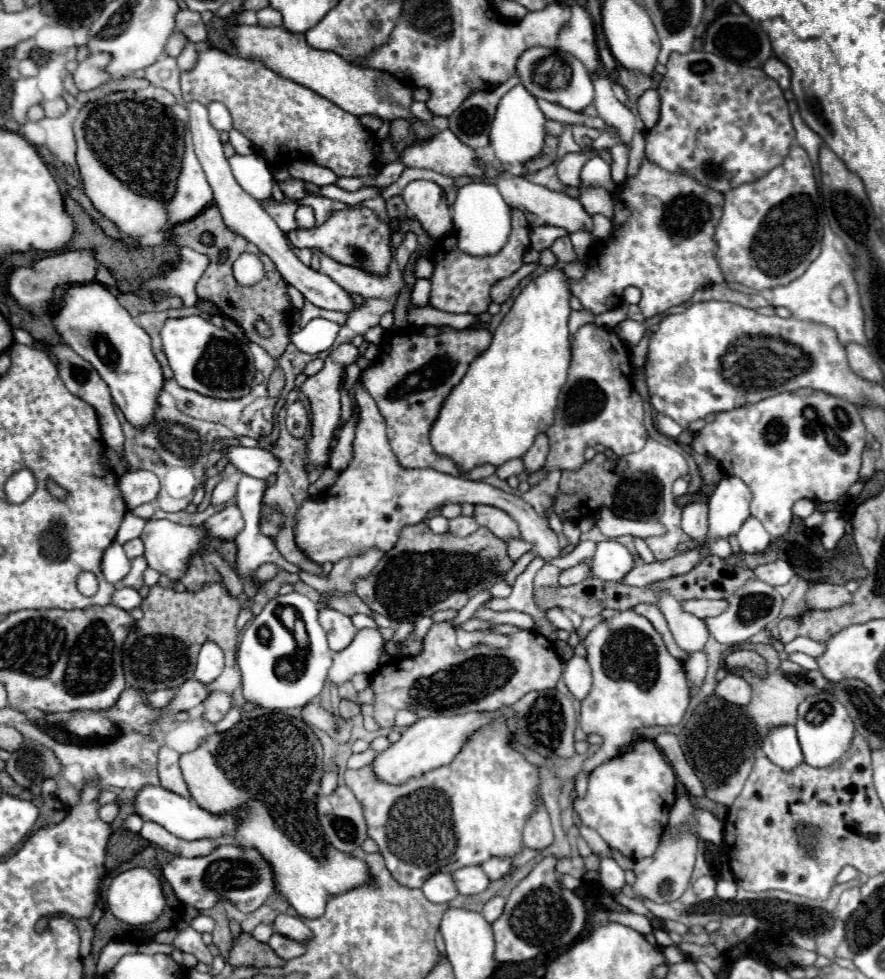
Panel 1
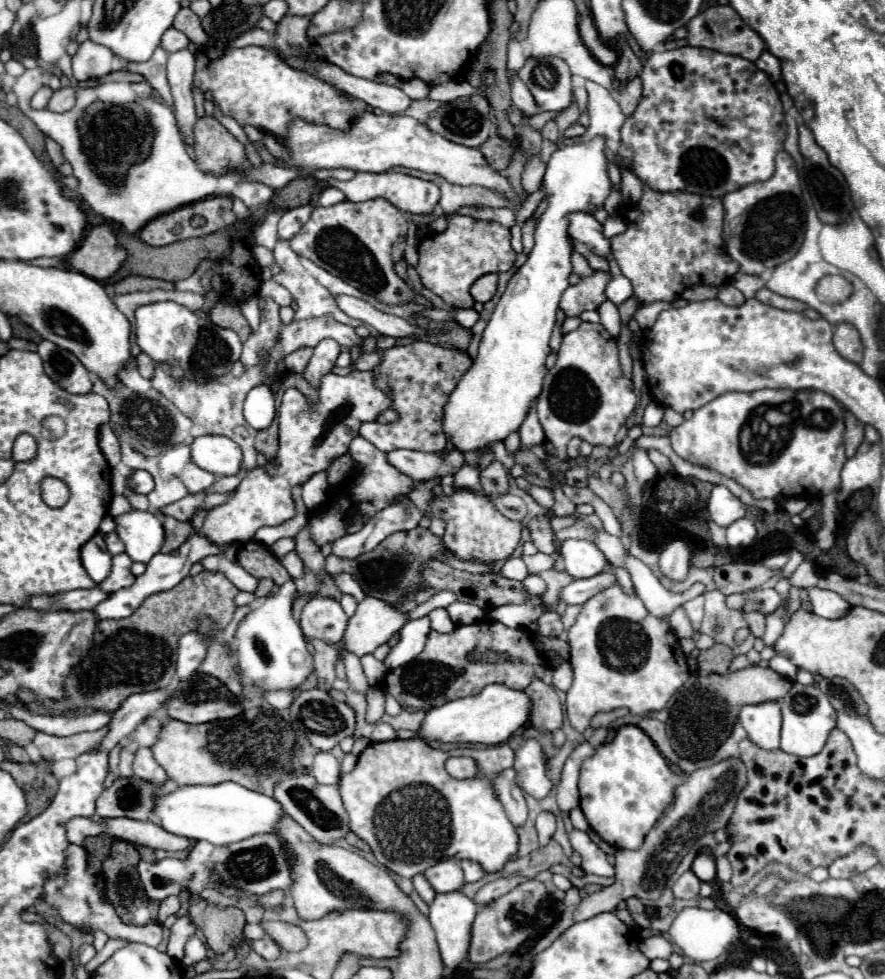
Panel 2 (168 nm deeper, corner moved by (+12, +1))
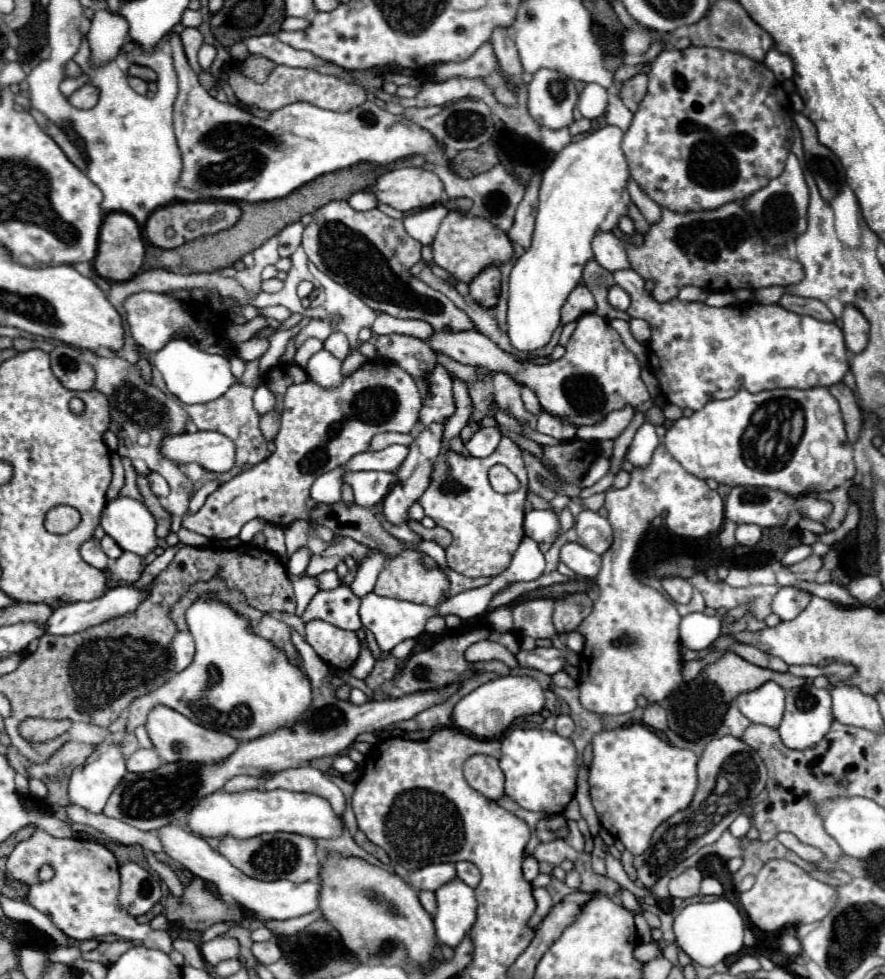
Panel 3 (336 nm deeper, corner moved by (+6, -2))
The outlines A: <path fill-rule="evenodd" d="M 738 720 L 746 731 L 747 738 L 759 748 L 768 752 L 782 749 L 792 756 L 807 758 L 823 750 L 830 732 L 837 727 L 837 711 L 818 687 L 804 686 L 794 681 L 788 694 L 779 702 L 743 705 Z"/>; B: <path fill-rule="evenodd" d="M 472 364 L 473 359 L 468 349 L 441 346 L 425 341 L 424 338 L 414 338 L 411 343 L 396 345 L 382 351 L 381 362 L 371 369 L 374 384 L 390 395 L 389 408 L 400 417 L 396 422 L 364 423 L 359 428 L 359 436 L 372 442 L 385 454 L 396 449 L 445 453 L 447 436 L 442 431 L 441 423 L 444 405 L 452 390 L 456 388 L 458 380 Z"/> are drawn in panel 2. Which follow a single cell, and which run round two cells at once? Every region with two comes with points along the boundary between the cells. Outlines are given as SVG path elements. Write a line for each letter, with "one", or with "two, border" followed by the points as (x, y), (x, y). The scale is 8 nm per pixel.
A: two, border (779, 702), (781, 716), (779, 746), (781, 748)
B: one

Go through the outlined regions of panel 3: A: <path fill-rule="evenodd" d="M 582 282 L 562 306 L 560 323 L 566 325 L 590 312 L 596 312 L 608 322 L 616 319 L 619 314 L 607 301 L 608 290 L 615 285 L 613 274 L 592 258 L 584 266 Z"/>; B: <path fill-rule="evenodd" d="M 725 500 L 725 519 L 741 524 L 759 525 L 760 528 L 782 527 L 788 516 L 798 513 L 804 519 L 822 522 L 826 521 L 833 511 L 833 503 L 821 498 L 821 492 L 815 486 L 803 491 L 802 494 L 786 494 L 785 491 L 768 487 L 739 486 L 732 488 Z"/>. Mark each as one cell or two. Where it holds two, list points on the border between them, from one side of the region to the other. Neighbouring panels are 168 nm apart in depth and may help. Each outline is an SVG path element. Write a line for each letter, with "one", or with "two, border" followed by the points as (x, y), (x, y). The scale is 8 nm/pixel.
A: two, border (583, 283), (595, 301), (595, 311)
B: one

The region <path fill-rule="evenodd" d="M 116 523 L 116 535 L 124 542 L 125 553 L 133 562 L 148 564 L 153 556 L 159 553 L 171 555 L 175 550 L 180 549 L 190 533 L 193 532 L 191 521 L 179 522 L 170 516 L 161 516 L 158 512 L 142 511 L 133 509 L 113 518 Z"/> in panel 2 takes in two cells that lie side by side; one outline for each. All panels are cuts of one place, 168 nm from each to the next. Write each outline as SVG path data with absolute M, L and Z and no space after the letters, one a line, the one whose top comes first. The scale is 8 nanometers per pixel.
M133 509L113 520L116 535L124 542L125 553L133 562L145 565L161 553L165 533L162 516L158 512Z
M162 516L165 541L161 553L171 555L175 550L180 549L190 533L193 532L191 521L179 522L170 516Z

